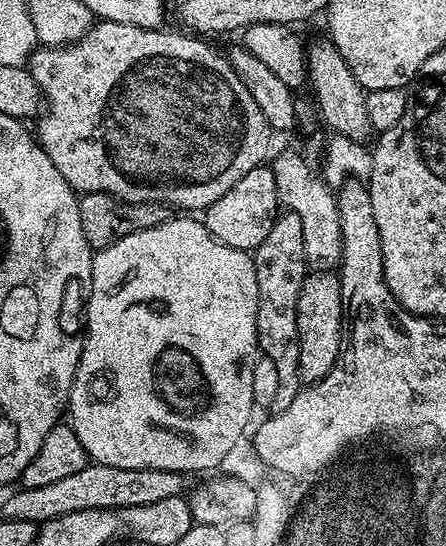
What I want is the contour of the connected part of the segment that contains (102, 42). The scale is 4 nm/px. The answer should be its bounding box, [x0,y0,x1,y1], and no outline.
[26,20,269,211]

